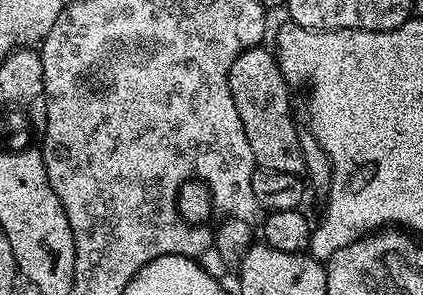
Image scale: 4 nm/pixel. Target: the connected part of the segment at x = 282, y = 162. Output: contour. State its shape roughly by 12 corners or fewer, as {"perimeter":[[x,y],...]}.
{"perimeter":[[263,44],[229,68],[256,167],[304,173],[292,87]]}

